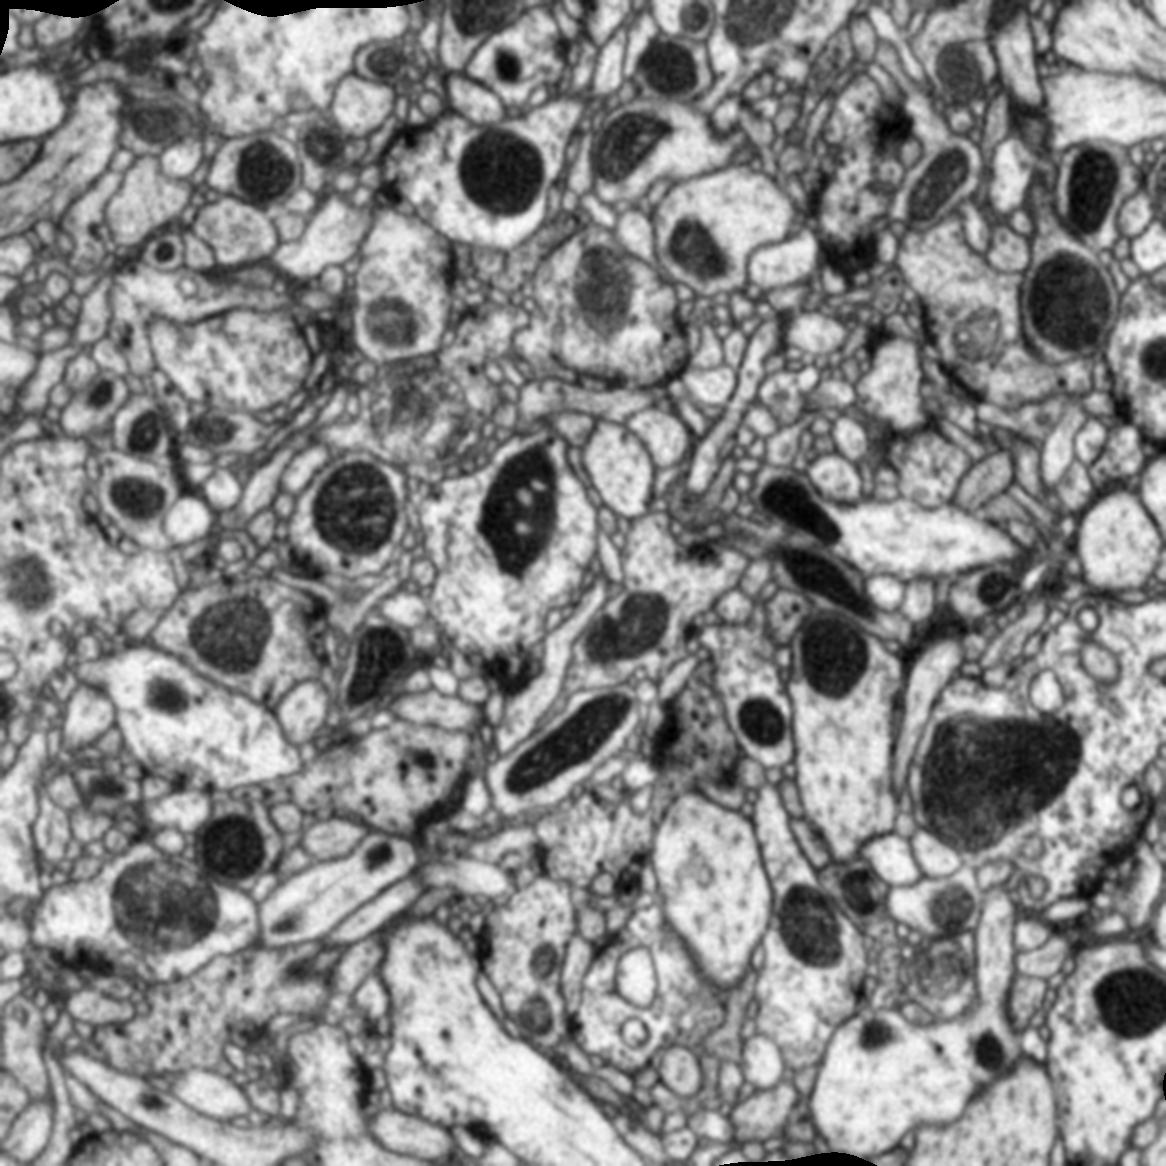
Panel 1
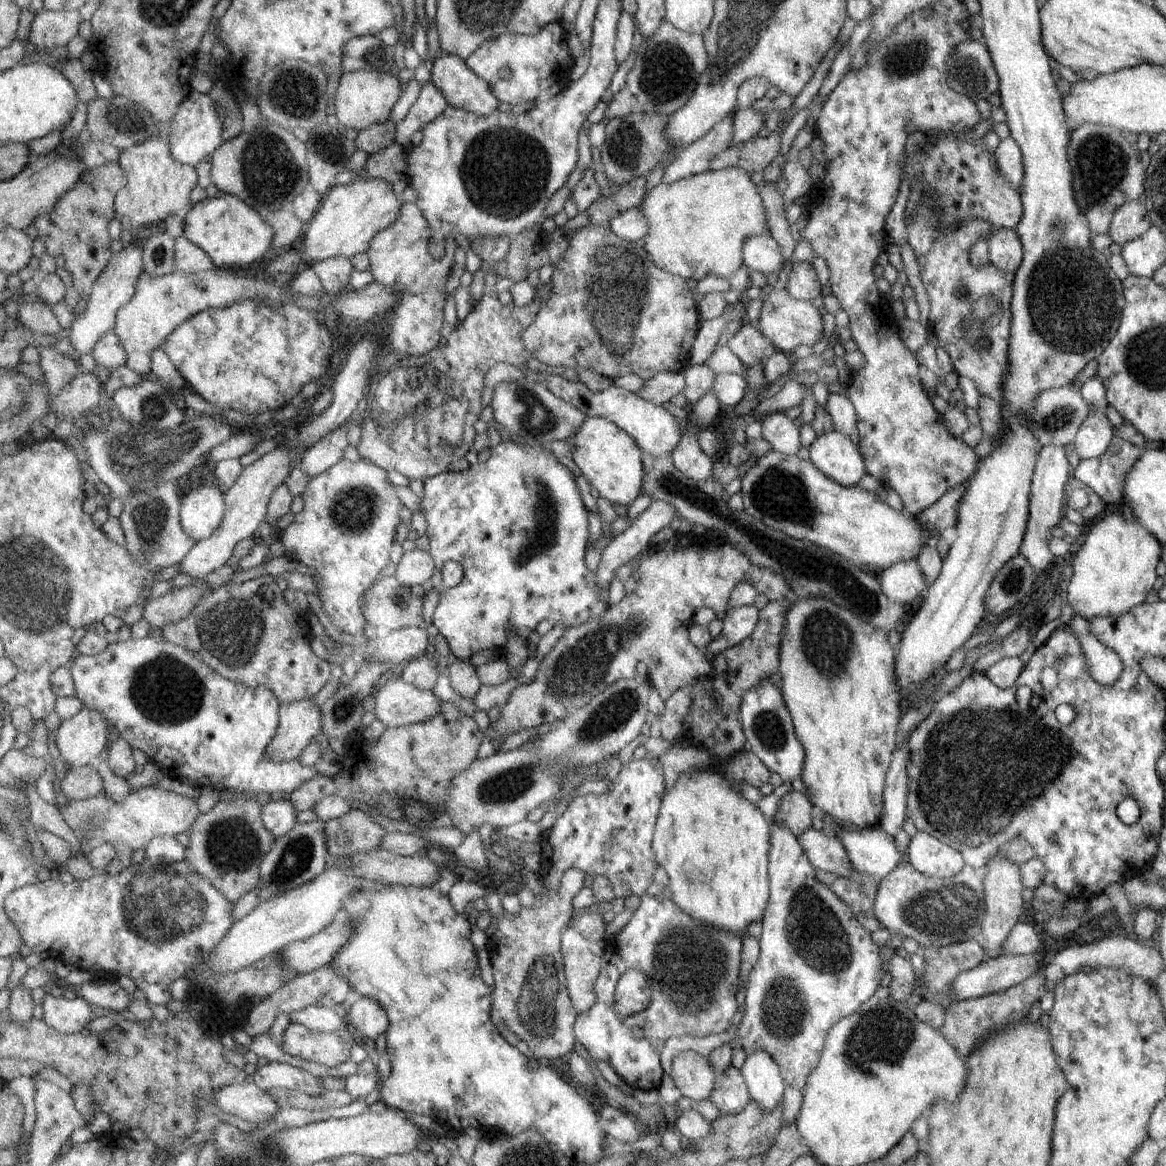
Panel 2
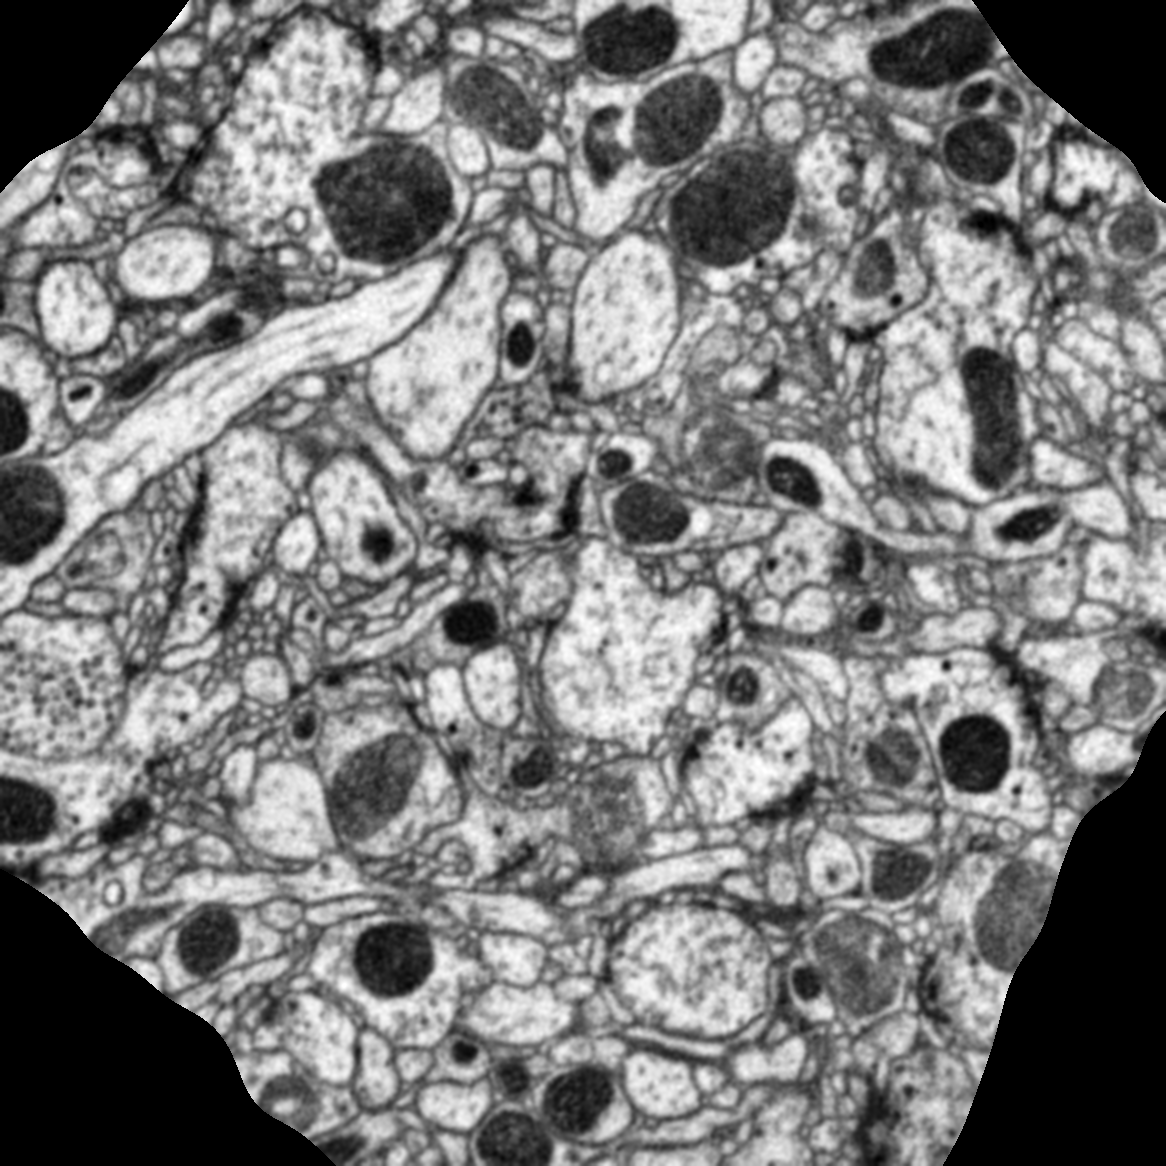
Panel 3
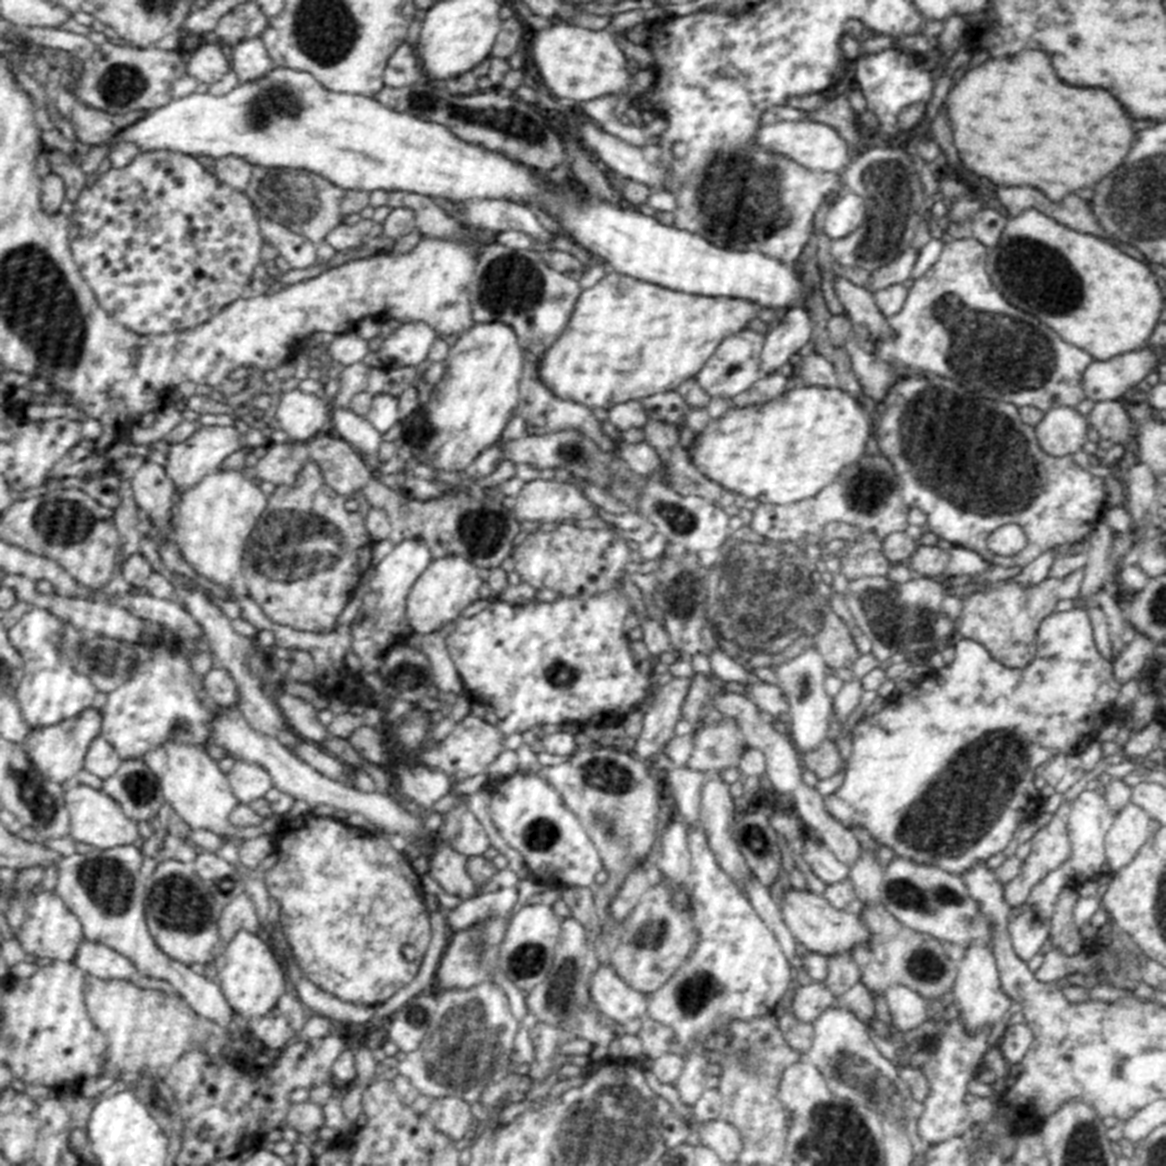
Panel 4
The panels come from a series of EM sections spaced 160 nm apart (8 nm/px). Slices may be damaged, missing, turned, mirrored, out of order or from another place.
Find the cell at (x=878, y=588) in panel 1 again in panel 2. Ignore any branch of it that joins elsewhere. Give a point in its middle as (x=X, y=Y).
(x=902, y=582)

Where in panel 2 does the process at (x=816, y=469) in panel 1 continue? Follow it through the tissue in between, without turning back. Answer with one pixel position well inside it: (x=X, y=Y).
(x=833, y=453)

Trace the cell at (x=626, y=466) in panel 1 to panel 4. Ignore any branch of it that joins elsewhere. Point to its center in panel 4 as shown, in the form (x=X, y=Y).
(x=448, y=586)

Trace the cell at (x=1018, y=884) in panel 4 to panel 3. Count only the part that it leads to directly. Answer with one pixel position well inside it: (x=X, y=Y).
(x=1091, y=391)

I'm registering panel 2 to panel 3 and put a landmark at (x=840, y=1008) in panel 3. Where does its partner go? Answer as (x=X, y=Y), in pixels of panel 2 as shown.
(x=122, y=399)

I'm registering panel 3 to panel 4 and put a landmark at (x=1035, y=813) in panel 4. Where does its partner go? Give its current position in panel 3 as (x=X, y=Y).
(x=1050, y=387)

